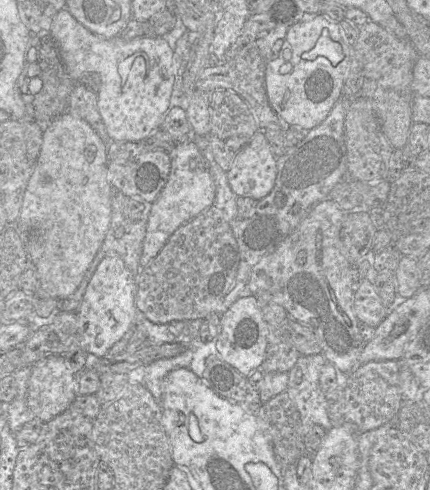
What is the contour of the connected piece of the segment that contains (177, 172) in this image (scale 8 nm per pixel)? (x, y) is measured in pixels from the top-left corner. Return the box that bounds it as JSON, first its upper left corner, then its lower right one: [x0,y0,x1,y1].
[140,139,215,269]

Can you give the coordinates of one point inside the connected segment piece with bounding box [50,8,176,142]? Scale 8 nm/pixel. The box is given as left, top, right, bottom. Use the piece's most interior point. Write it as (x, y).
(137, 77)

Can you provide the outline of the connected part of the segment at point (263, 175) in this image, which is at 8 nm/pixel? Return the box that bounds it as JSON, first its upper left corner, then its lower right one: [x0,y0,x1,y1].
[227,131,277,201]

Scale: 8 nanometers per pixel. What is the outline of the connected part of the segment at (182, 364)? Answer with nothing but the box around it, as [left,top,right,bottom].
[128,345,193,403]

